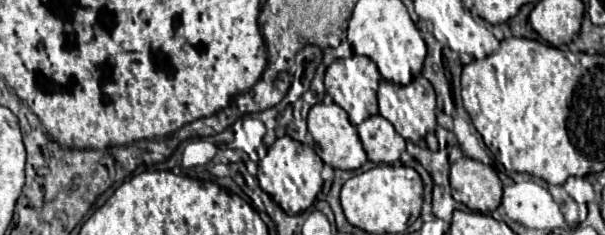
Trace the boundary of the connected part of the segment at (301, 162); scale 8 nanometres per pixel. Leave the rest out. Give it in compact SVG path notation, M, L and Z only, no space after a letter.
M280 137L268 149L266 157L258 163L258 182L286 213L302 213L310 209L316 201L316 195L323 188L324 181L321 177L322 169L326 163L316 155L310 145L294 141L292 137Z

